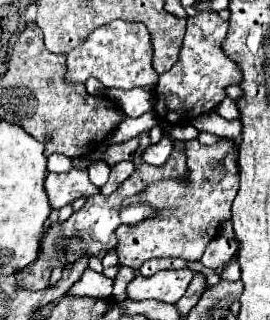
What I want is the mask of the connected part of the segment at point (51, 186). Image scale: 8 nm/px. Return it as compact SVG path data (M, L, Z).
M102 145L95 153L92 153L92 159L85 168L85 171L71 169L71 171L65 171L65 173L47 173L47 177L45 177L45 191L47 191L47 197L49 197L49 205L51 205L53 209L61 209L63 205L73 203L77 197L91 197L91 195L99 193L99 189L89 181L88 168L95 163L95 161L103 161L103 153L107 147L106 145Z

